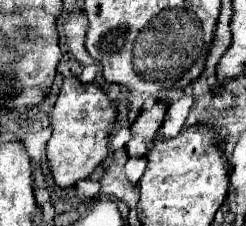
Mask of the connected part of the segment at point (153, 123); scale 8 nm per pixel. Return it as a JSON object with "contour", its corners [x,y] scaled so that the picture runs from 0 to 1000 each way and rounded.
{"contour":[[[642,442],[610,487],[577,487],[553,522],[553,540],[537,549],[537,619],[512,637],[520,690],[585,690],[602,673],[610,628],[634,611],[642,566],[667,540],[667,504],[675,504],[683,460]]]}

